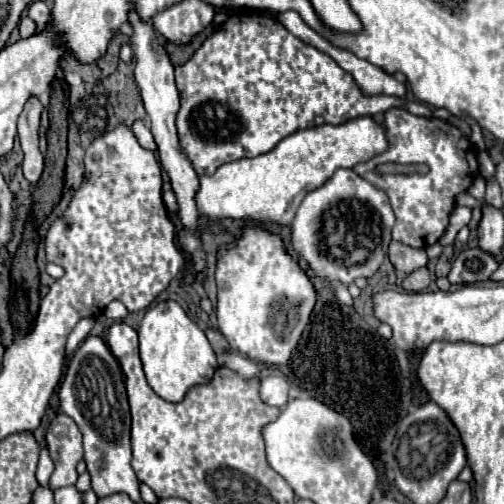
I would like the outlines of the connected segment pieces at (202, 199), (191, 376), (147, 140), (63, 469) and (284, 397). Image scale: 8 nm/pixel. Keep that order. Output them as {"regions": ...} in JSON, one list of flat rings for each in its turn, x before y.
{"regions":[[[355,118,349,120,341,126,315,126,307,130,299,130,287,138,283,138,273,150,267,154,259,154,255,158,241,158,229,164,223,164,217,168,215,174,211,176,201,176,199,178,199,192,195,196,199,212,211,218,233,218,233,220,243,220,243,222,277,222,277,224,291,224,299,204,303,198,319,188,323,182,327,182,337,168,353,168,359,162,367,162,371,156,383,152,387,148,385,132,379,126,375,118]],[[157,302,141,320,139,326,139,352,149,386,167,402,181,402,193,386,207,384,217,370,217,356,205,332,173,302]],[[137,120,137,122,133,124,133,134,135,134,135,138,139,140,139,144,141,144,143,148,147,148,147,150,155,150,155,148,157,148,157,146,155,146,155,140,153,140,153,136,151,136,151,130,149,130,149,126,147,126,147,122]],[[57,414,55,420,49,424,45,438,47,438,47,450,55,464,55,470,49,480,51,490,75,484,77,480,75,468,77,468,77,462,83,460,81,432,77,424,69,416]],[[269,374,261,378,261,400,269,406,283,408,289,400,289,382,285,376]]]}

